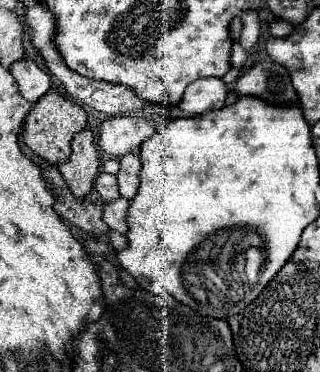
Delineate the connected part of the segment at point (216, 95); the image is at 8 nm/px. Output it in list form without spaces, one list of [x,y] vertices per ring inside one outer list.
[[[199,78],[187,86],[183,100],[179,102],[179,108],[185,114],[201,116],[209,110],[219,110],[225,106],[227,98],[227,86],[221,78]]]

